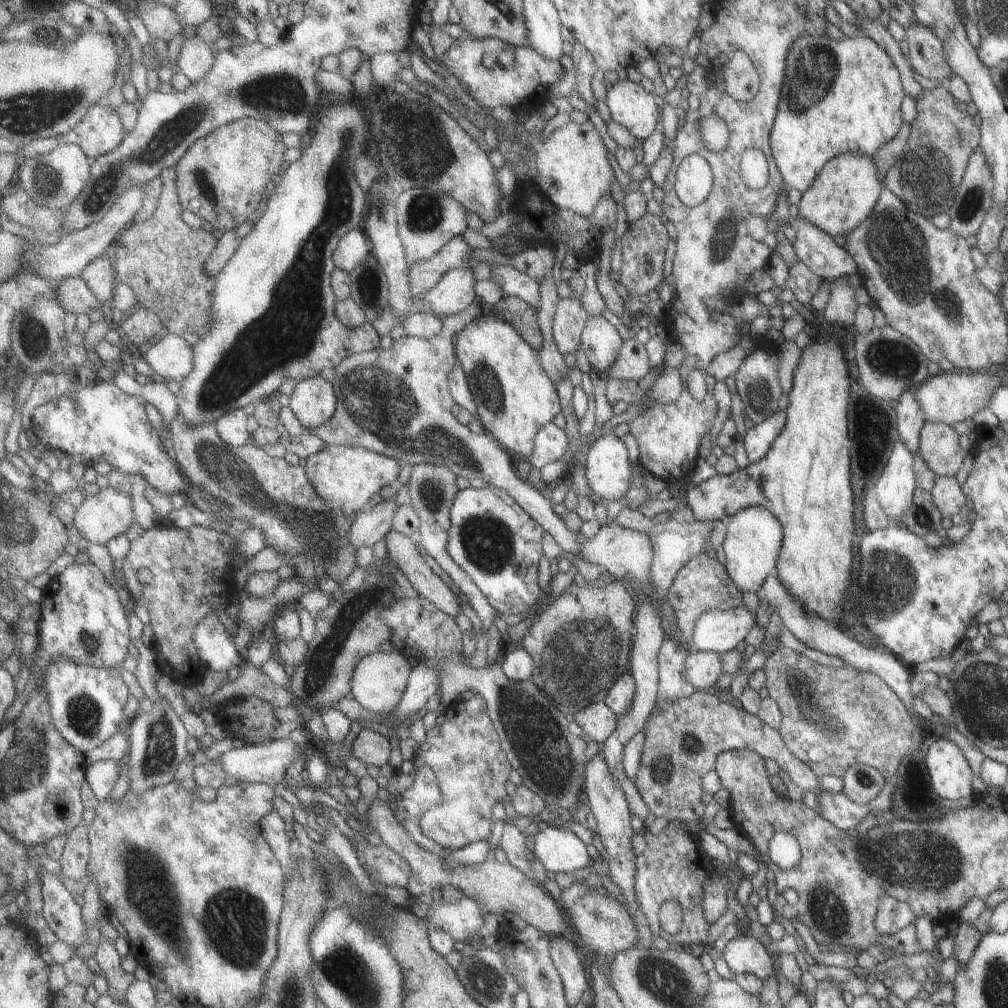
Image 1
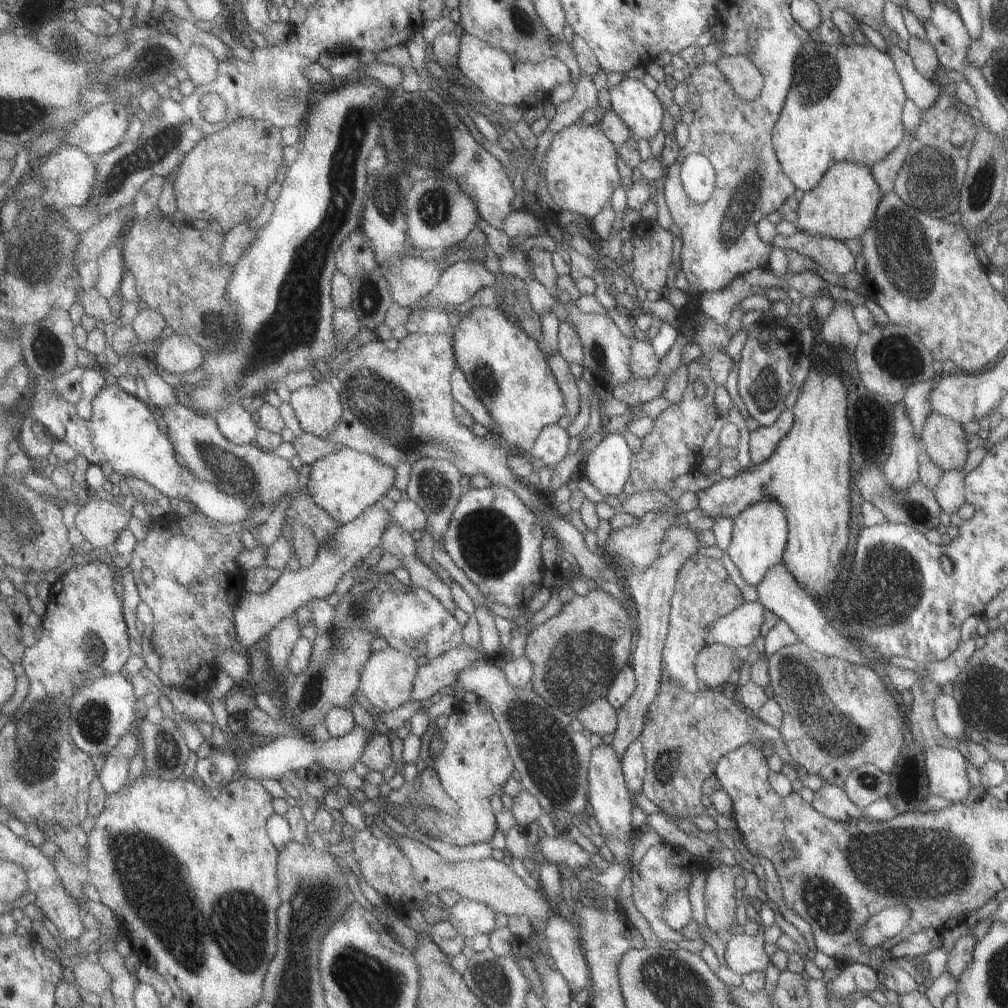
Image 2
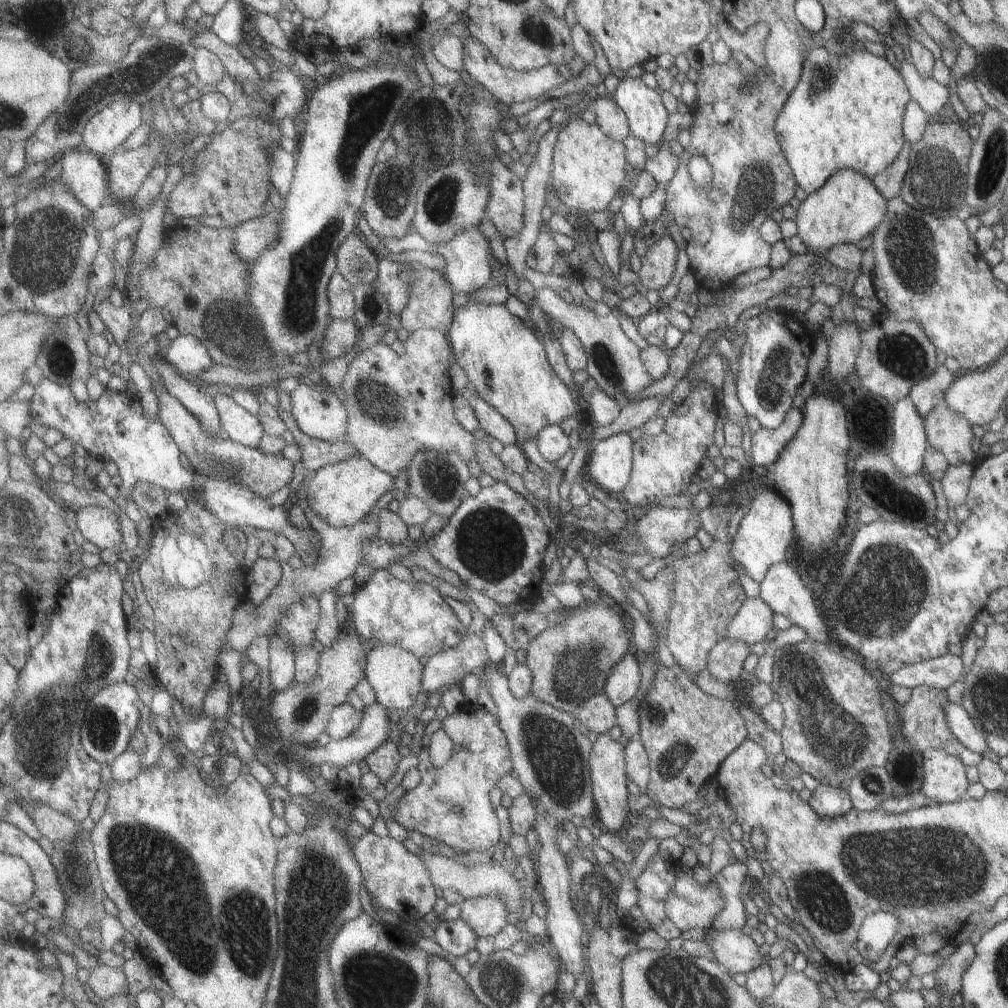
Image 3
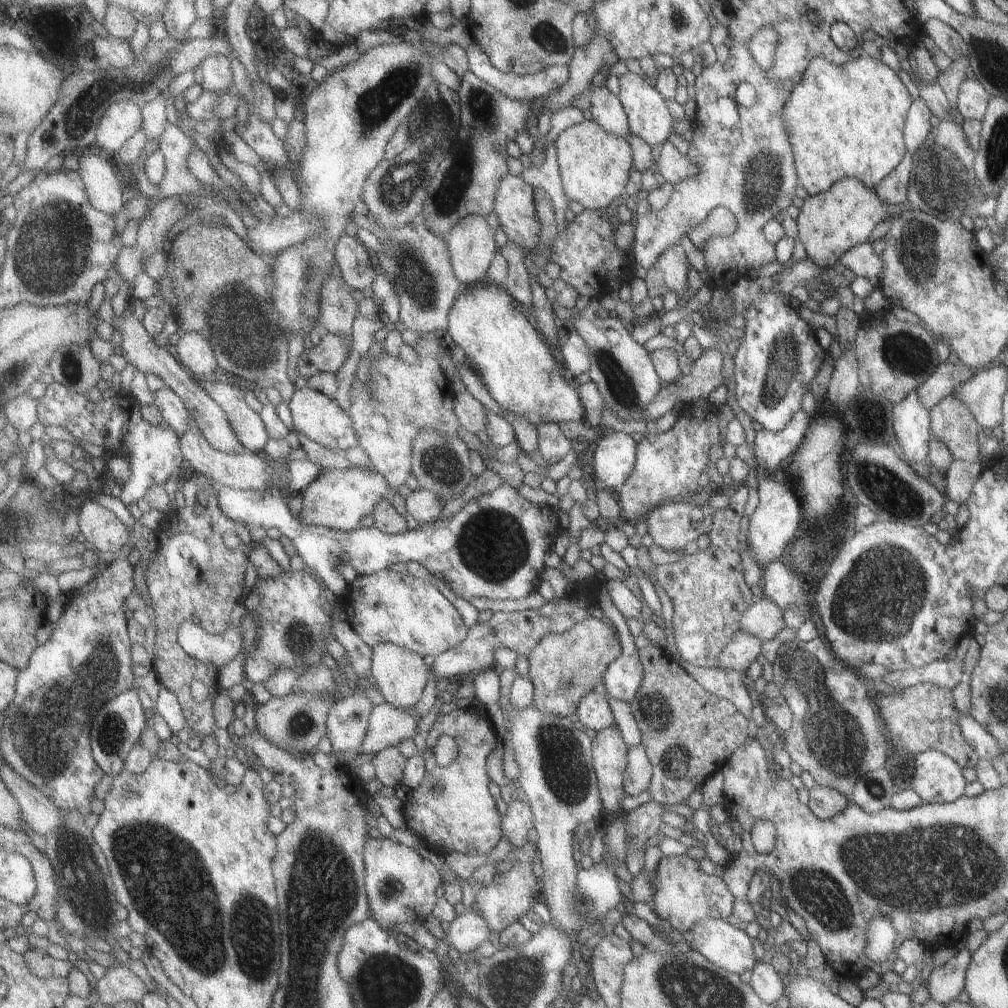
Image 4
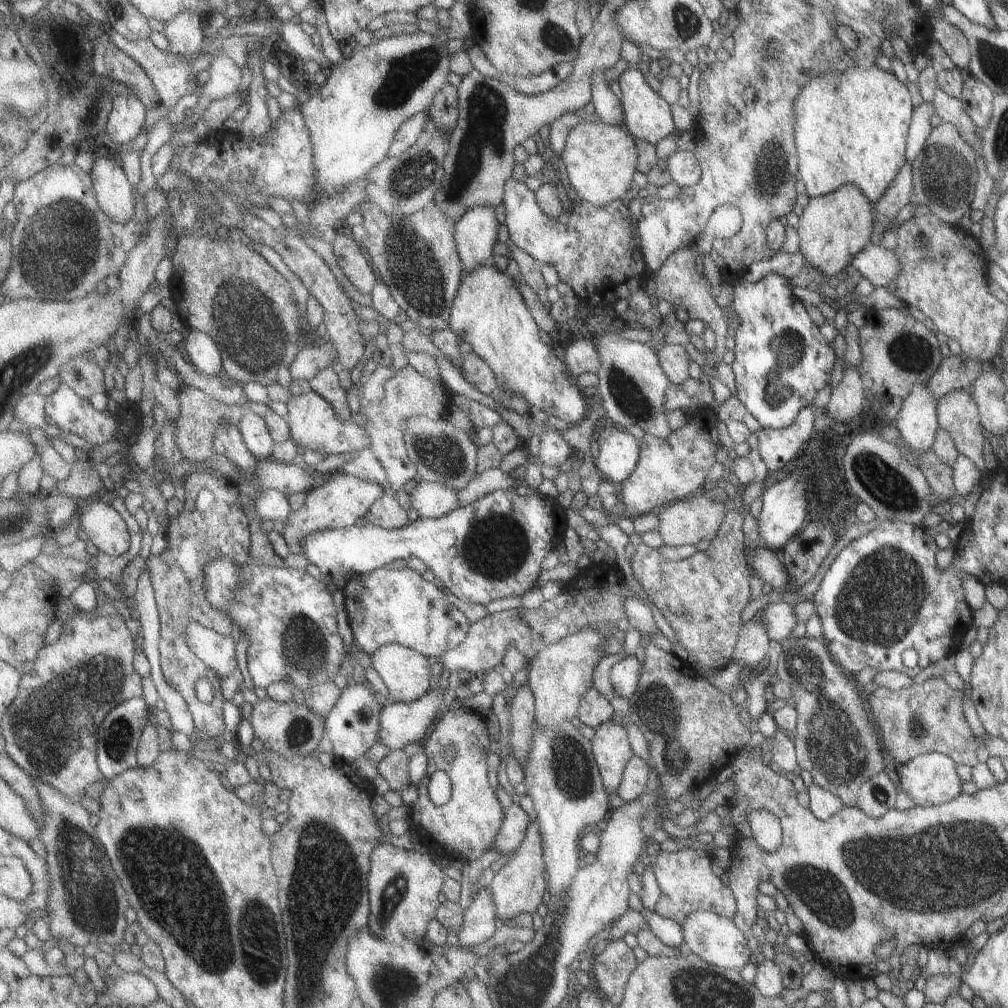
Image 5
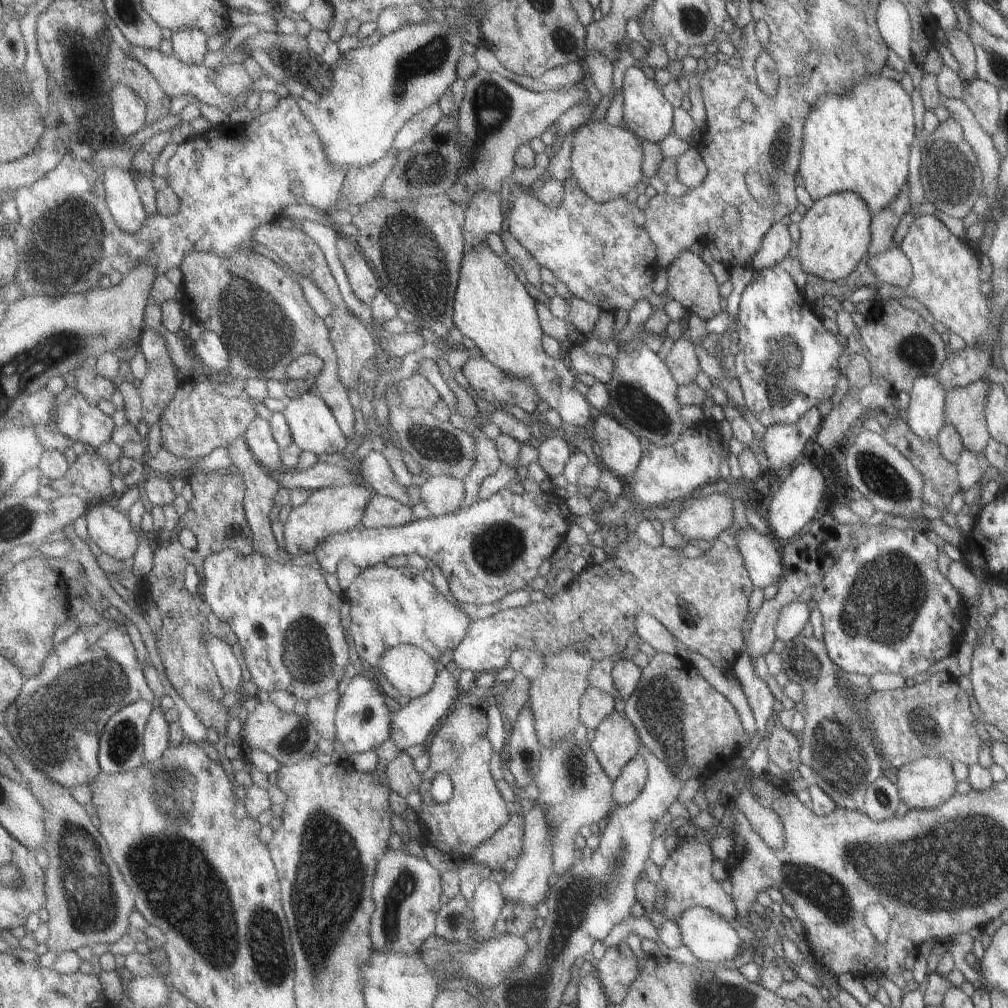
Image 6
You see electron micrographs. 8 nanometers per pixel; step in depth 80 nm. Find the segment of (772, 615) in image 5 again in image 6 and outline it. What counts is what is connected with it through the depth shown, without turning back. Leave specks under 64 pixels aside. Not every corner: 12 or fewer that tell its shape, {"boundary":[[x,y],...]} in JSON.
{"boundary":[[805,602],[785,604],[775,618],[775,639],[788,642],[807,624]]}

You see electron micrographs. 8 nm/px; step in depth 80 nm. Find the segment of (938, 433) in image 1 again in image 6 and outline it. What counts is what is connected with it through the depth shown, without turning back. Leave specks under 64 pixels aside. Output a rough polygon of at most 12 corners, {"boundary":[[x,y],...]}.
{"boundary":[[985,377],[945,392],[943,420],[962,450],[981,454]]}

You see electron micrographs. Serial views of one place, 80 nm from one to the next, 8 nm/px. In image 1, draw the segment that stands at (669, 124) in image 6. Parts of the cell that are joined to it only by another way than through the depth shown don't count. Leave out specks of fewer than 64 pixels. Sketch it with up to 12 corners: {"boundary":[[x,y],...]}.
{"boundary":[[624,79],[608,89],[613,122],[643,142],[662,120],[657,98]]}

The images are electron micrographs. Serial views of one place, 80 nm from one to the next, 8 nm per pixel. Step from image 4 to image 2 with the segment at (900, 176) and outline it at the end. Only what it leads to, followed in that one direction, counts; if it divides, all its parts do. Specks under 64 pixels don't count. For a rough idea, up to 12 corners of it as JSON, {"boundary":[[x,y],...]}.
{"boundary":[[902,130],[899,144],[883,160],[871,164],[881,193],[893,189],[907,156],[910,133]]}

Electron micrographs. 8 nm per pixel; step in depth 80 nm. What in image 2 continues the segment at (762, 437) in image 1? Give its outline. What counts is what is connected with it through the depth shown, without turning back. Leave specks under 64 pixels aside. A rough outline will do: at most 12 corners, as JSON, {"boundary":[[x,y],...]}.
{"boundary":[[787,408],[773,424],[751,432],[754,465],[773,455],[789,433],[793,412]]}

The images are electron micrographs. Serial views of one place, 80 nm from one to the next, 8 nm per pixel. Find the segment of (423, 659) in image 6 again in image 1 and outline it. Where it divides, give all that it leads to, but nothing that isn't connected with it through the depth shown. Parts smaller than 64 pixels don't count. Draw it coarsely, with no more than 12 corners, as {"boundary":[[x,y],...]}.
{"boundary":[[400,651],[365,656],[352,696],[387,714],[401,703],[411,668]]}

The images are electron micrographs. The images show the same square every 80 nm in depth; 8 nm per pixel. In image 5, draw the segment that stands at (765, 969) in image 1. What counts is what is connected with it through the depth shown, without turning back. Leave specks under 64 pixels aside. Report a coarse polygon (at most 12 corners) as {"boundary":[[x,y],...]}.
{"boundary":[[696,911],[682,924],[690,951],[741,970],[757,957],[733,919]]}

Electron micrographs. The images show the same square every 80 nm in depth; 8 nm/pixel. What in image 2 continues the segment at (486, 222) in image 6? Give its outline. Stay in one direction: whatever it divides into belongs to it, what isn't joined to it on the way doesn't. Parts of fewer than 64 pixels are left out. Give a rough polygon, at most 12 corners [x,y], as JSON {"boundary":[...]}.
{"boundary":[[483,262],[447,267],[432,293],[439,310],[496,284]]}

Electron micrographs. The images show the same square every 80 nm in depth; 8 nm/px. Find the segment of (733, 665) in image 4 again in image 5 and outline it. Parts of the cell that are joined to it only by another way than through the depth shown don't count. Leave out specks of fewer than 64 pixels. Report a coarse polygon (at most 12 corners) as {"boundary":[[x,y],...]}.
{"boundary":[[761,612],[740,630],[732,664],[754,668],[765,658],[769,638]]}

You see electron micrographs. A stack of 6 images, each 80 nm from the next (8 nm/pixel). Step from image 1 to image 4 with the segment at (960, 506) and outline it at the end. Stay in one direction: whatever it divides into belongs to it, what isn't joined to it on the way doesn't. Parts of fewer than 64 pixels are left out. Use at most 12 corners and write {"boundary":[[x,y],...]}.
{"boundary":[[953,460],[943,474],[943,496],[965,503],[984,465]]}

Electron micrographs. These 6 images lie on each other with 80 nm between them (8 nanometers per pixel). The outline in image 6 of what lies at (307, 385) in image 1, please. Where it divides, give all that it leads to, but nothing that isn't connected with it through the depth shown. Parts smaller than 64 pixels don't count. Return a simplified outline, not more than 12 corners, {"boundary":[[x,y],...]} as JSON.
{"boundary":[[313,390],[286,401],[301,451],[342,453],[361,437],[345,436],[336,414]]}

